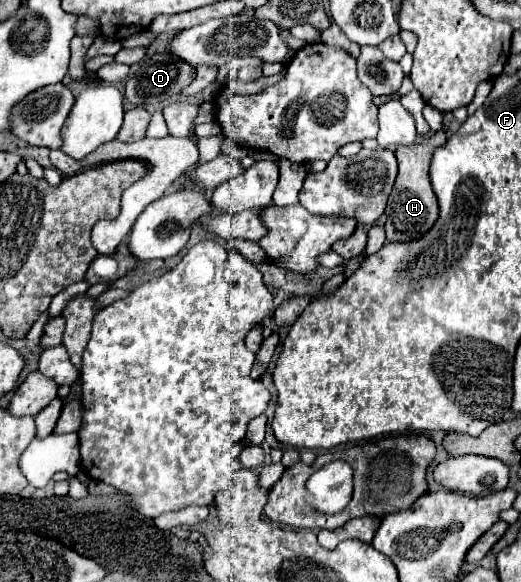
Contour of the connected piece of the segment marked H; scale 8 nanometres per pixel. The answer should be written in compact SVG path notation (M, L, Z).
M445 128L435 132L433 136L425 138L419 144L413 146L403 146L395 150L397 162L399 162L399 174L397 174L397 182L393 186L393 192L389 196L387 202L387 222L385 222L385 230L387 230L387 240L389 242L411 242L415 238L425 236L425 232L429 232L435 224L435 220L439 218L439 204L437 204L437 196L431 188L431 180L429 180L429 164L431 164L431 156L435 152L435 148L445 144Z

